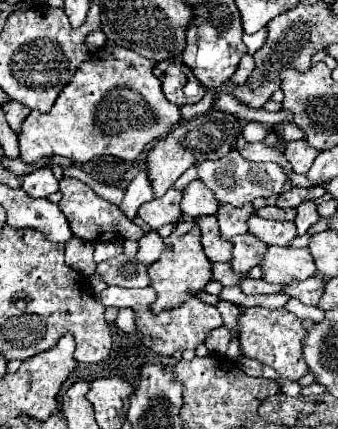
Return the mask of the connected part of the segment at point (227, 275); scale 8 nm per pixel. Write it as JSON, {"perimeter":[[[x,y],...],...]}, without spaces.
{"perimeter":[[[212,264],[212,278],[218,280],[222,286],[238,286],[238,282],[242,282],[242,278],[246,276],[240,276],[240,274],[234,274],[234,270],[230,270],[230,264]]]}

